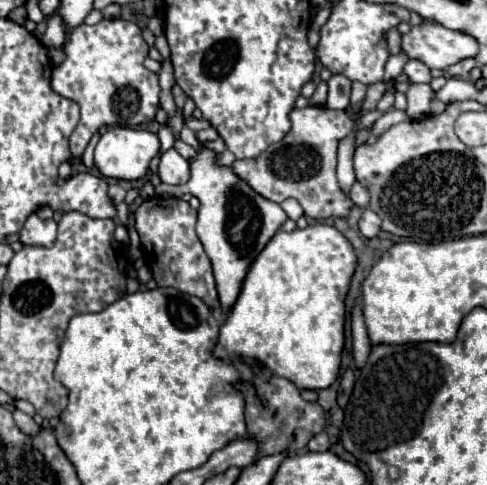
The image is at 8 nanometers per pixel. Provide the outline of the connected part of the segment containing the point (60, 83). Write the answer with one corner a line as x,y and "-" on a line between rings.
121,18
101,20
95,26
81,24
71,32
71,40
65,44
67,58
61,66
57,66
53,70
51,88
53,88
53,92
77,102
81,108
81,120
69,138
69,150
73,156
83,154
91,136
101,126
137,126
137,124
147,124
155,118
155,114
159,110
159,82
157,82
157,74
149,72
143,66
147,52
149,52
149,48
145,44
145,40
141,38
141,28
129,20
121,20

